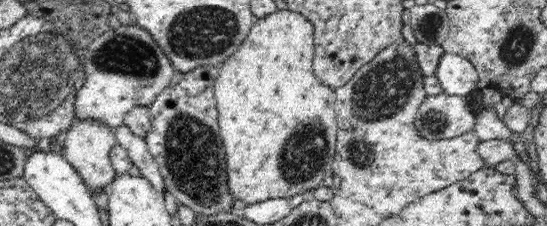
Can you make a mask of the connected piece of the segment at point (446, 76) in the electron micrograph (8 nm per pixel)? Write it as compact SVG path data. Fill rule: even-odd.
M447 53L436 70L437 79L444 92L454 96L469 96L479 82L478 72L463 56Z

